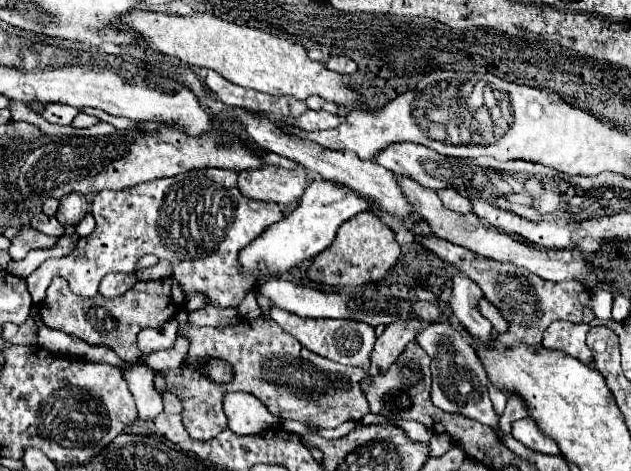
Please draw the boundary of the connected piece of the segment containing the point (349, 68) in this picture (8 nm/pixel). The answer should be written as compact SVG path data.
M335 56L335 58L331 58L327 62L327 68L329 70L335 70L339 74L353 74L357 70L355 62L351 58L347 58L347 56Z

